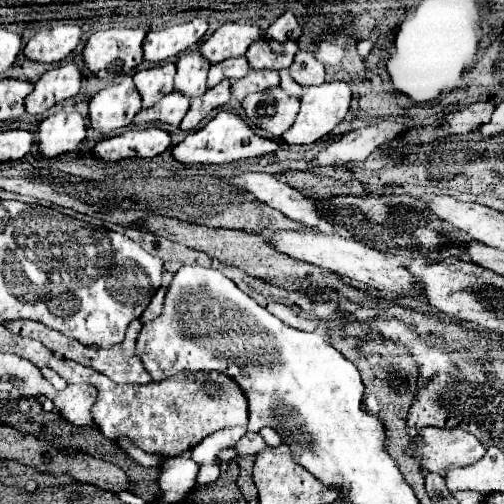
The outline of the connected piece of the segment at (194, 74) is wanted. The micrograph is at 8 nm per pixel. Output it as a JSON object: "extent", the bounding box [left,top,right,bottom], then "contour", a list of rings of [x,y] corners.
{"extent":[175,49,209,99],"contour":[[[197,49],[185,51],[177,59],[177,75],[175,75],[175,91],[183,93],[189,99],[201,97],[207,91],[207,71],[209,61],[201,57]]]}

